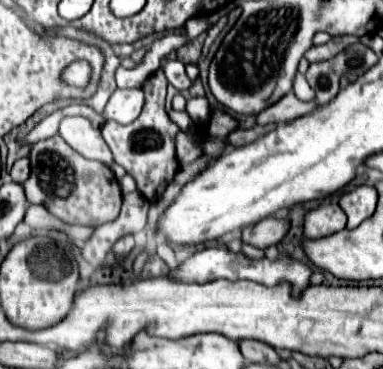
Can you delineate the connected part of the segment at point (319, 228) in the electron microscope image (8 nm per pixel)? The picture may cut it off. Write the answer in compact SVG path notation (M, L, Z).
M336 203L320 205L304 215L304 235L308 239L320 239L326 237L328 233L342 231L344 227L346 227L346 215Z

